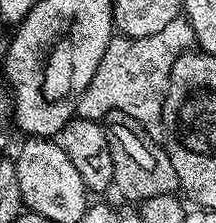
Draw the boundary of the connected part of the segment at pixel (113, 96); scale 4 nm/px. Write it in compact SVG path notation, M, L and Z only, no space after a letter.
M184 16L172 20L172 24L166 25L153 36L111 38L108 48L104 48L104 56L100 56L96 73L92 80L88 80L88 88L84 88L78 97L77 117L102 122L113 110L124 112L142 125L152 141L161 143L164 138L162 105L166 99L172 66L179 56L187 53L194 45L192 24Z

